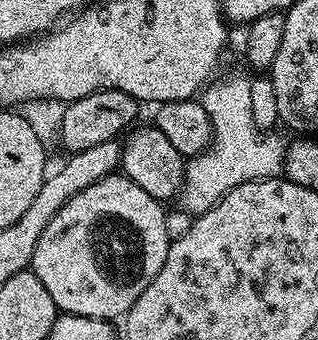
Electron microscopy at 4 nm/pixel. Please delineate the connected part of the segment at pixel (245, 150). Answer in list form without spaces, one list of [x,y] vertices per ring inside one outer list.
[[[229,74],[226,78],[214,77],[213,81],[201,91],[199,101],[211,120],[213,139],[201,154],[192,155],[185,164],[185,179],[181,182],[179,195],[180,209],[191,215],[206,214],[231,188],[244,182],[254,182],[264,178],[278,177],[285,168],[286,139],[281,139],[277,132],[265,132],[259,136],[255,124],[247,117],[247,108],[251,104],[251,92],[246,85],[247,78],[241,74]]]

